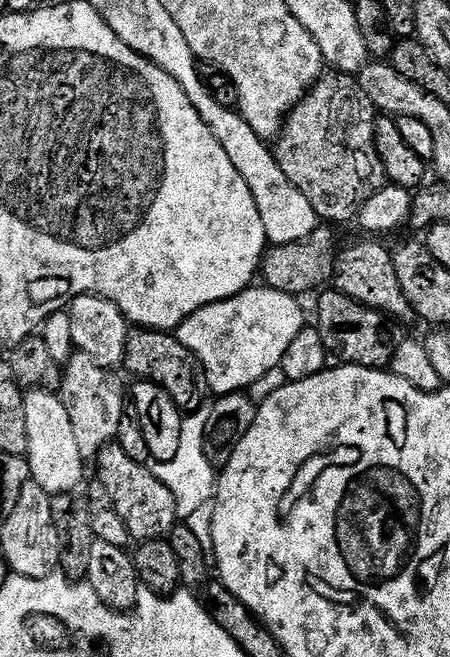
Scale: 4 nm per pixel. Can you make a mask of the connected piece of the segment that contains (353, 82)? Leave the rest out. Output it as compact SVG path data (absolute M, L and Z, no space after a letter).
M330 72L321 75L288 113L275 141L274 155L282 174L314 206L321 221L352 222L362 205L386 184L376 149L378 110L355 75Z

